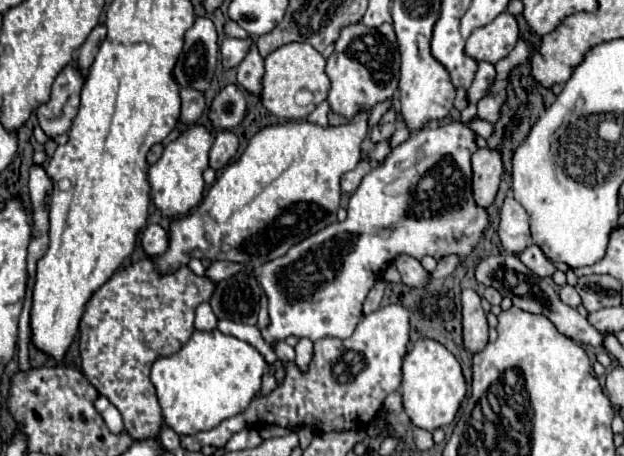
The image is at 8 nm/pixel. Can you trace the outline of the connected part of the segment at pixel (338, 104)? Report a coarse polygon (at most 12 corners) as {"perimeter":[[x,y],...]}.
{"perimeter":[[391,24],[345,26],[327,60],[331,110],[353,118],[395,96]]}

